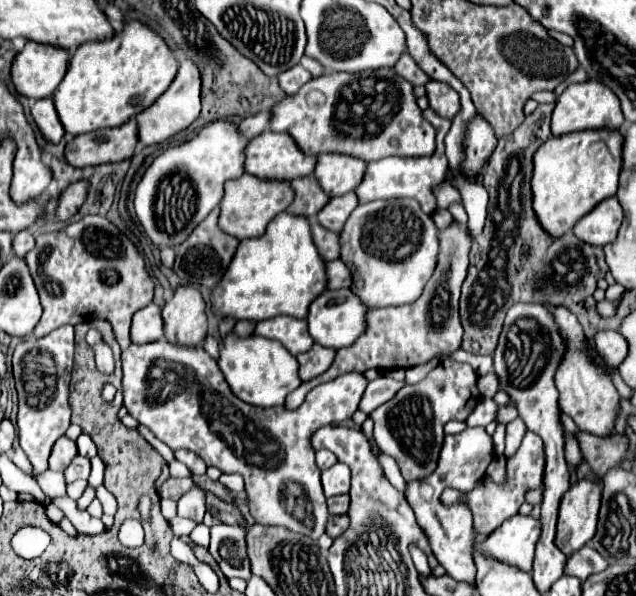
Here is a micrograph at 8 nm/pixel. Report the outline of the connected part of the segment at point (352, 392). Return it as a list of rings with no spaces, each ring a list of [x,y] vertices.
[[[166,339],[130,345],[122,351],[122,393],[124,405],[128,413],[140,423],[146,425],[160,441],[164,441],[170,449],[190,449],[198,453],[206,465],[218,467],[222,473],[240,473],[246,481],[246,491],[250,499],[250,513],[262,525],[282,525],[296,533],[302,533],[310,539],[318,539],[326,531],[328,509],[326,497],[320,485],[320,469],[314,461],[312,435],[326,425],[342,423],[354,415],[362,393],[368,385],[368,379],[360,373],[346,373],[336,377],[330,383],[322,383],[314,387],[304,403],[296,411],[288,411],[284,407],[252,407],[240,401],[228,387],[218,363],[200,347],[180,347],[170,345]]]

